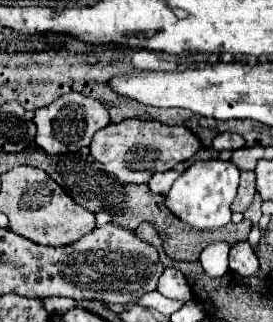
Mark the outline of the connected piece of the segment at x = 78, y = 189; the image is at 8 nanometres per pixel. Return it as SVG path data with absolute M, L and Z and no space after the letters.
M31 148L29 152L31 156L27 160L21 160L17 164L31 164L37 168L43 168L77 204L89 208L91 212L97 210L111 210L115 214L119 214L117 218L113 218L115 224L127 228L127 230L135 230L141 222L151 222L155 226L155 230L161 234L165 252L169 258L173 260L199 260L201 250L215 242L215 240L227 240L229 244L235 244L239 240L247 240L247 234L251 230L251 220L243 220L239 224L229 222L227 226L223 226L221 230L191 230L189 224L181 222L179 218L175 218L167 206L165 206L165 198L157 196L149 190L147 184L123 184L117 178L109 176L107 172L103 172L101 166L95 164L93 168L93 158L91 156L81 156L81 154L61 154L61 156L49 156L37 148Z

